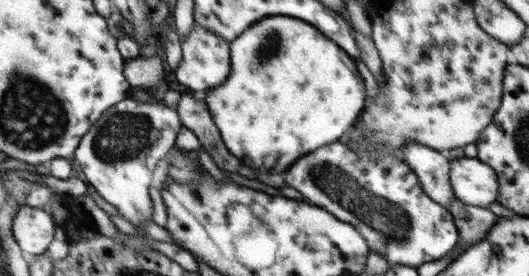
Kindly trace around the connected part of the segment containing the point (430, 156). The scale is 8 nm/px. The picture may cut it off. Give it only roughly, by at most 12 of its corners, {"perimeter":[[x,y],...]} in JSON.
{"perimeter":[[412,141],[402,159],[426,194],[449,210],[447,155]]}

